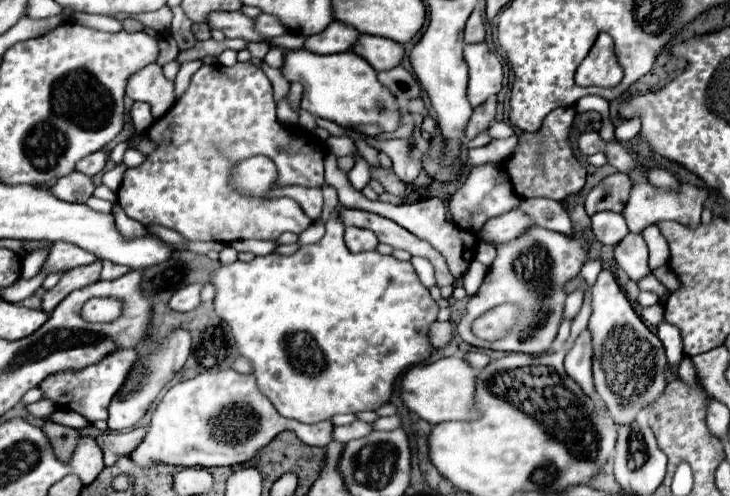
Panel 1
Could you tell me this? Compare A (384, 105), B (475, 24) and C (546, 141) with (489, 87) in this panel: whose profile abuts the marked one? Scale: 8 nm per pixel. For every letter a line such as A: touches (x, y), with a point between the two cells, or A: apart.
A: apart
B: touches (476, 42)
C: apart

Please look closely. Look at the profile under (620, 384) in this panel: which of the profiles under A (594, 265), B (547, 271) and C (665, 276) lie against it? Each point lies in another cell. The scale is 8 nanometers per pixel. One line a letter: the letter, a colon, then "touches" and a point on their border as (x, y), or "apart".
A: touches (595, 278)
B: touches (567, 282)
C: apart

